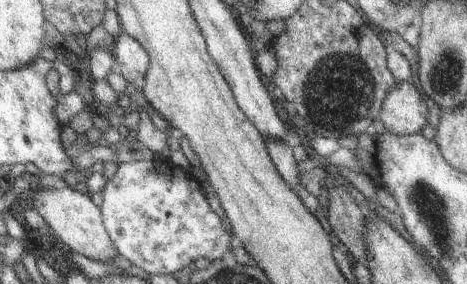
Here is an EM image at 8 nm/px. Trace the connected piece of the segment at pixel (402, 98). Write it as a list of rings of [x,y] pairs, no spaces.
[[[410,81],[397,82],[396,86],[387,92],[383,100],[377,120],[383,123],[384,131],[393,135],[411,135],[420,133],[429,121],[429,109]]]

